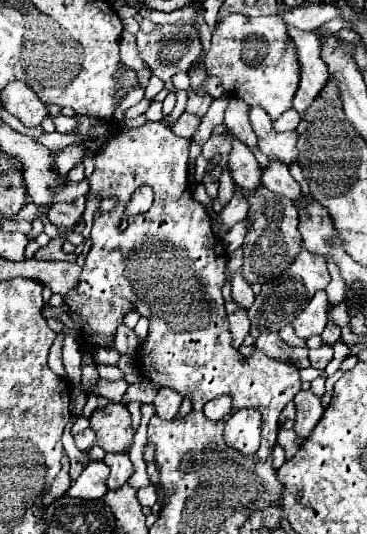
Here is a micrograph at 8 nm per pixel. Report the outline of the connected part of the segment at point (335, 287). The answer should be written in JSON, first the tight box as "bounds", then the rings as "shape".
{"bounds":[326,262,346,304],"shape":[[[328,262],[328,270],[330,270],[330,284],[326,286],[326,294],[328,294],[328,302],[330,304],[340,304],[344,300],[344,294],[346,294],[346,286],[344,286],[344,280],[340,278],[340,272],[336,270],[336,266],[332,262]]]}

